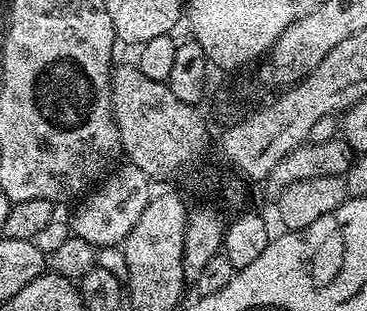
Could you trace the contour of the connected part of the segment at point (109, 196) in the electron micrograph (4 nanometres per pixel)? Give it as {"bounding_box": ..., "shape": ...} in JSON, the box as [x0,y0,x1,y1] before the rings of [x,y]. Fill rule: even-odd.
{"bounding_box":[68,161,152,248],"shape":[[[129,161],[119,164],[117,168],[111,170],[102,180],[101,183],[87,192],[78,202],[80,202],[69,216],[68,222],[71,227],[73,236],[77,239],[88,241],[95,248],[119,246],[127,237],[128,233],[140,219],[140,214],[147,208],[152,198],[151,180],[139,166]]]}

